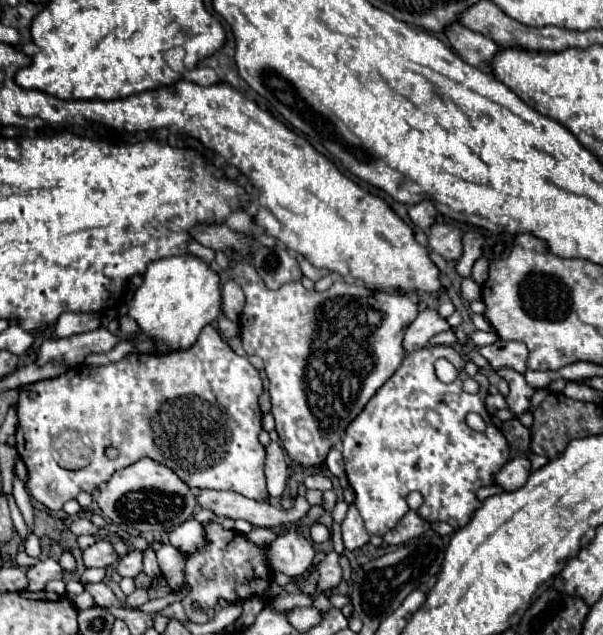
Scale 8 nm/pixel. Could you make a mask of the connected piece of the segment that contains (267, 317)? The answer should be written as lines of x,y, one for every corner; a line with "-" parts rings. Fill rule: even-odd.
236,264
232,278
240,284
246,296
240,314
242,346
248,356
260,356
270,380
268,396
276,432
284,450
302,466
320,466
328,450
342,440
346,426
360,414
376,390
398,370
404,360
402,338
406,326
414,322
420,308
408,294
374,292
362,282
336,280
326,292
306,290
300,282
288,282
278,290
268,290
252,264

